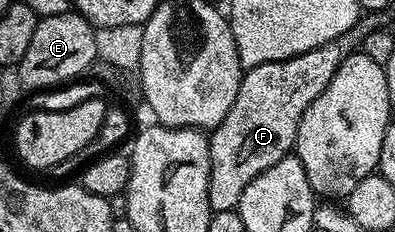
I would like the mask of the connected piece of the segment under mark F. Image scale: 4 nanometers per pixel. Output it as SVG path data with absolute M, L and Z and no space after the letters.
M362 19L357 27L352 28L347 34L315 50L279 62L260 64L248 69L242 75L239 94L235 94L235 102L231 102L231 110L227 110L227 118L223 118L223 122L217 128L212 129L209 136L209 207L213 212L234 211L238 202L243 198L243 190L247 190L251 181L259 178L263 170L275 166L275 162L279 162L284 156L294 151L299 122L307 106L311 106L311 102L315 102L315 98L319 98L319 94L327 90L327 82L335 78L335 70L339 70L343 61L362 47L365 37L375 27L374 21L371 22L368 19Z

